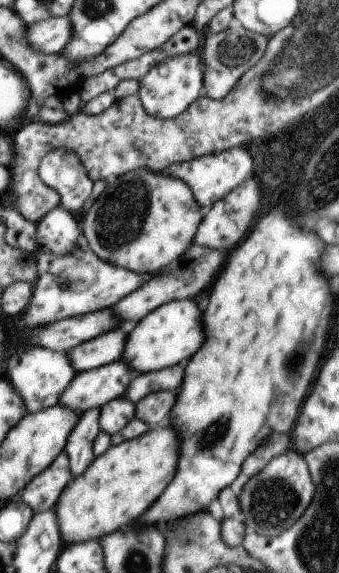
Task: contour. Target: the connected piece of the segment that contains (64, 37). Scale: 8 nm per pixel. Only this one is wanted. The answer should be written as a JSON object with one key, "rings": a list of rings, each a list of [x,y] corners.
{"rings":[[[67,16],[47,18],[25,26],[29,46],[45,56],[61,53],[73,36],[71,20]]]}

